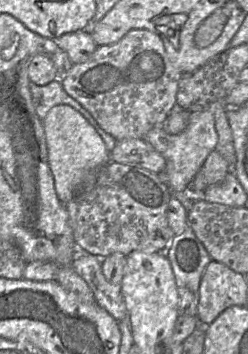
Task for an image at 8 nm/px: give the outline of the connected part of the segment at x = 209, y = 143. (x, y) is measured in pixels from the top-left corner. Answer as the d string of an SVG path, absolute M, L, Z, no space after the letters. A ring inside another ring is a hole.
M210 110L191 112L186 129L177 135L166 133L162 126L155 126L144 137L165 159L165 169L161 175L172 193L184 191L202 167L207 156L216 148L218 134L214 115Z

